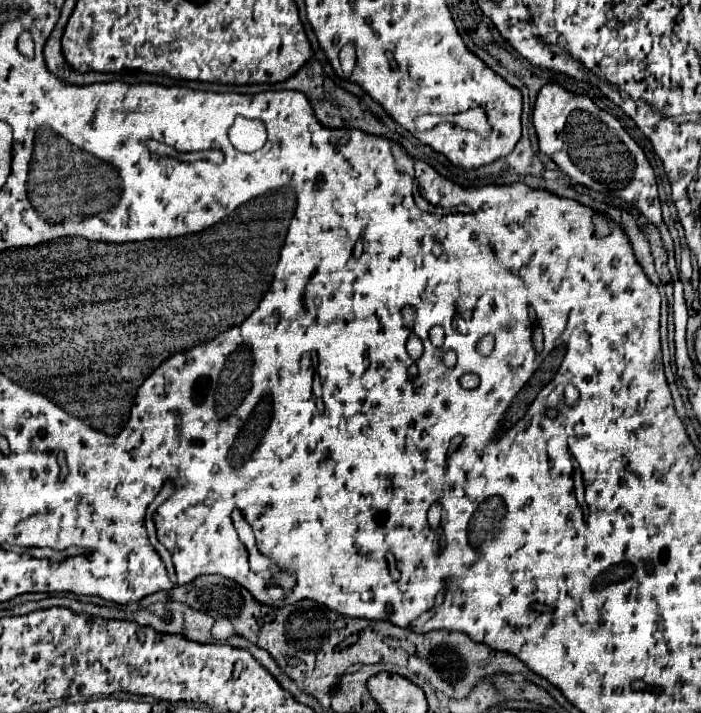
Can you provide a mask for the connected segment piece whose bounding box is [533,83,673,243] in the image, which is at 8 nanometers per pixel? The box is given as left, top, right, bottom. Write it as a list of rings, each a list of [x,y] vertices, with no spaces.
[[[547,83],[537,95],[533,125],[539,137],[541,153],[549,155],[563,173],[593,191],[615,193],[623,201],[631,201],[651,223],[661,229],[663,241],[673,243],[673,237],[661,217],[661,201],[653,167],[649,165],[643,149],[629,137],[611,113],[599,109],[587,95],[573,95],[557,83]]]

